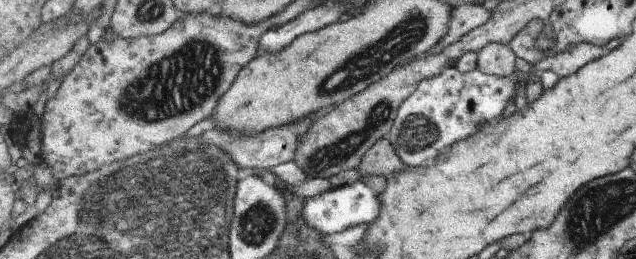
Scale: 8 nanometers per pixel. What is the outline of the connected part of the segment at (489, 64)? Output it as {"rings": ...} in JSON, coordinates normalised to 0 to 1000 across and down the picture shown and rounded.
{"rings":[[[772,166],[766,170],[753,201],[750,266],[772,293],[788,293],[800,301],[810,278],[810,239],[813,239],[813,201],[803,170]]]}

